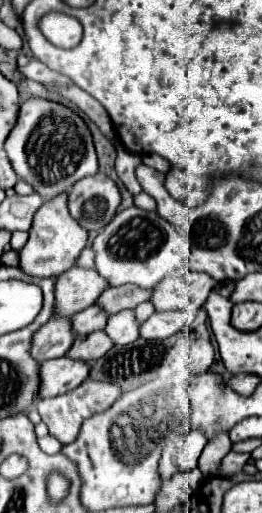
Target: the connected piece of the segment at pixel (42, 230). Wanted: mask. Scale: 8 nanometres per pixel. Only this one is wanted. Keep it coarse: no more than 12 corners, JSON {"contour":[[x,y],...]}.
{"contour":[[66,193],[46,201],[18,251],[30,277],[58,277],[86,245]]}

